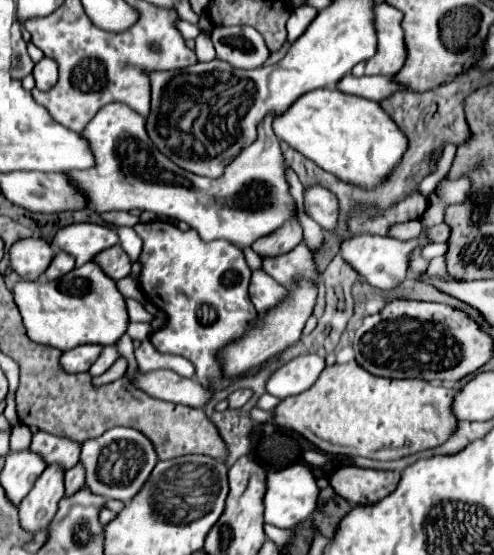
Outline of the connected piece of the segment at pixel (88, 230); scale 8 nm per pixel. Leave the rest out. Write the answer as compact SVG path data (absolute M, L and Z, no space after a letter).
M72 223L54 235L54 245L76 259L76 267L88 263L96 253L118 243L118 233L112 227L96 223Z

